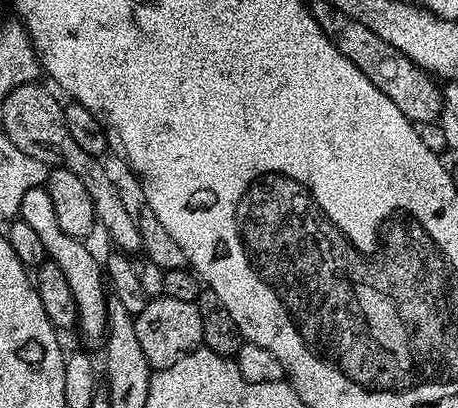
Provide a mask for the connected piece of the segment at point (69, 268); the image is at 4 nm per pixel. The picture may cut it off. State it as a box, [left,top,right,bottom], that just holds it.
[19,186,109,340]

